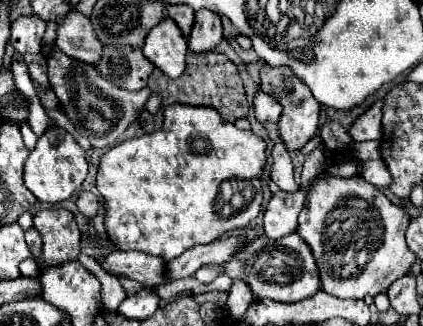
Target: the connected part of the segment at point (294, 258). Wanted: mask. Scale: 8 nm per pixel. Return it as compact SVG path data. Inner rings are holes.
M289 233L277 241L269 241L267 237L259 237L251 241L245 249L241 249L227 265L207 265L195 273L195 279L201 283L211 283L221 271L225 271L231 279L245 279L253 291L253 299L269 297L279 303L295 303L307 297L313 297L321 291L321 277L317 269L317 261L313 251L297 233Z

